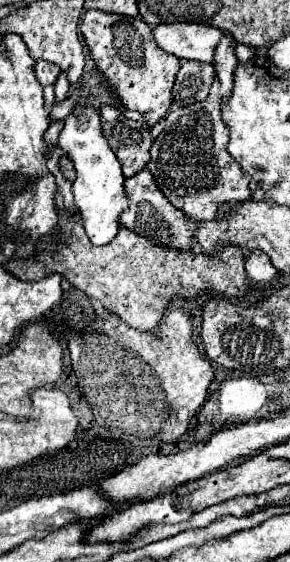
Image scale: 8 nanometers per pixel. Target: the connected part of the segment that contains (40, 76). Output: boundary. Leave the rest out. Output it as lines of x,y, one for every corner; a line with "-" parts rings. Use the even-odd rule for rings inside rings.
37,60
35,62
35,74
37,74
37,80
41,86
47,86
47,84
55,84
57,76
61,74
59,66
53,64
53,62
47,62
47,60

